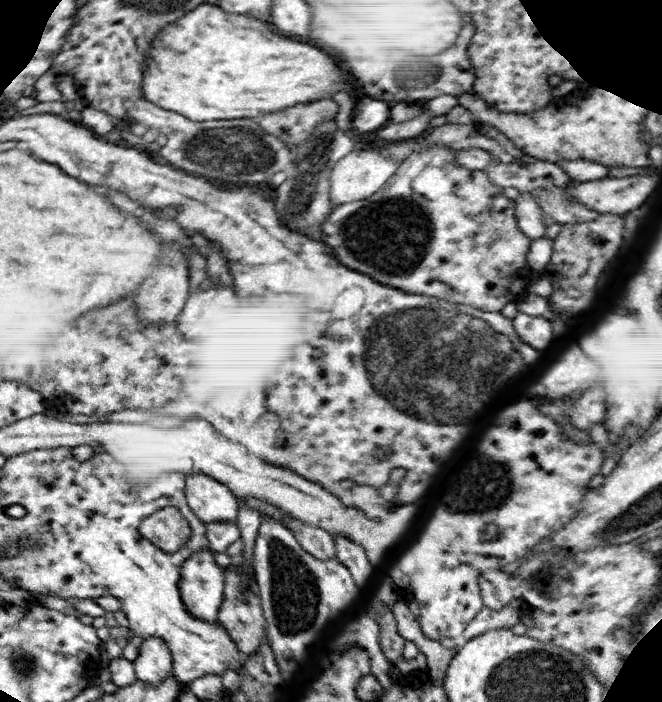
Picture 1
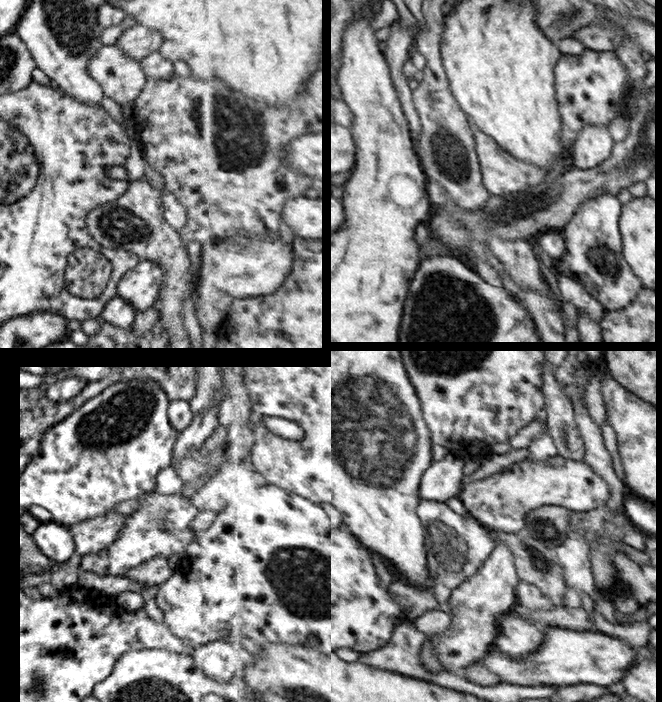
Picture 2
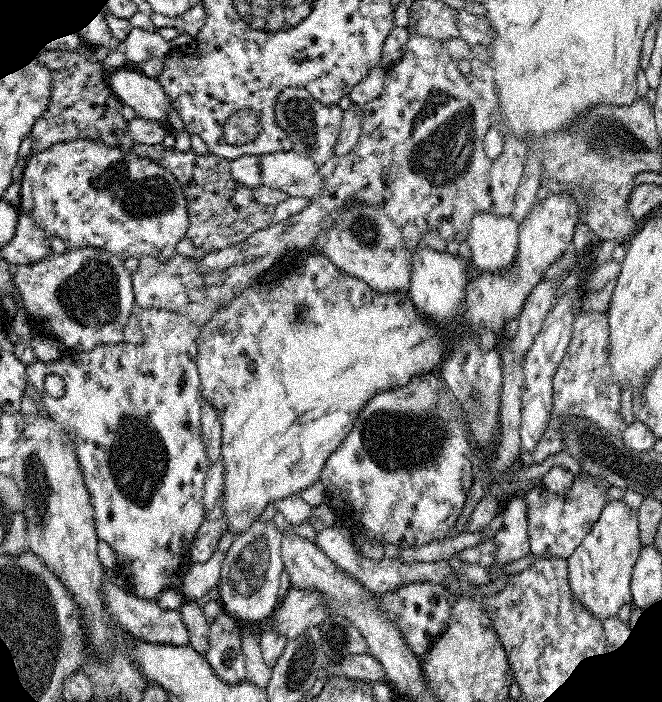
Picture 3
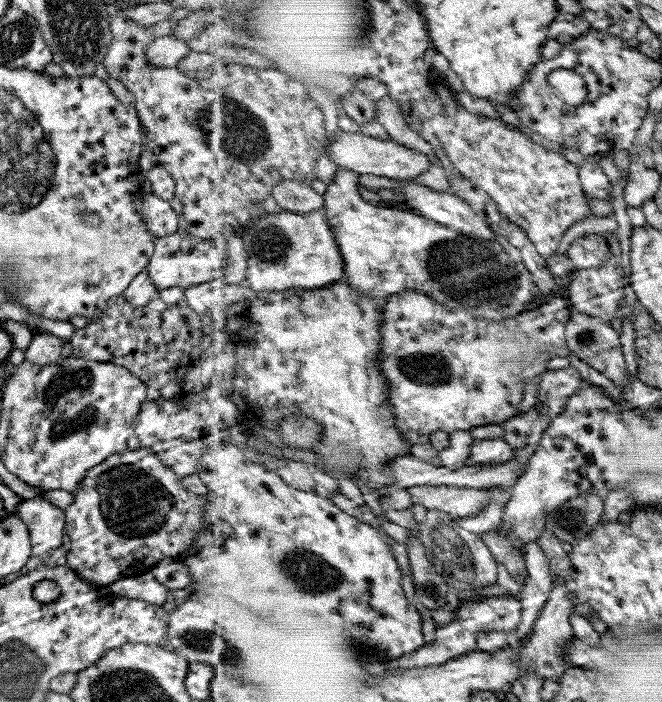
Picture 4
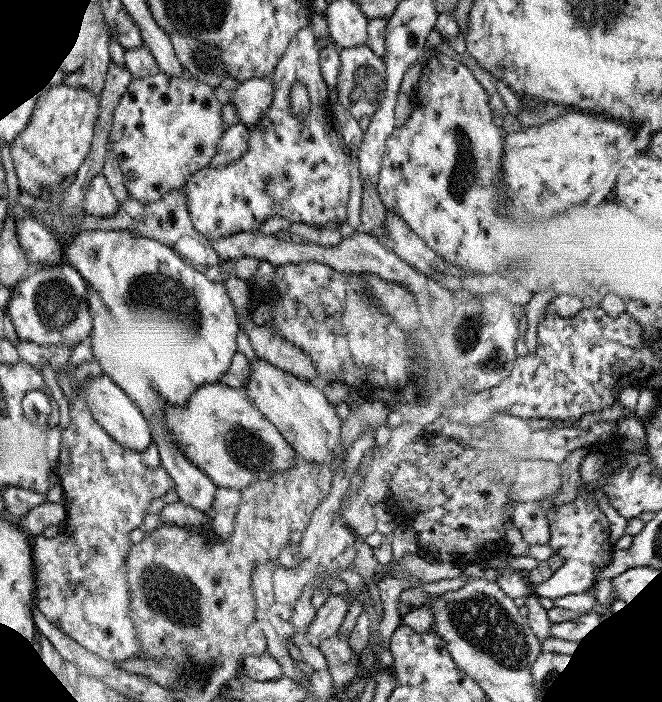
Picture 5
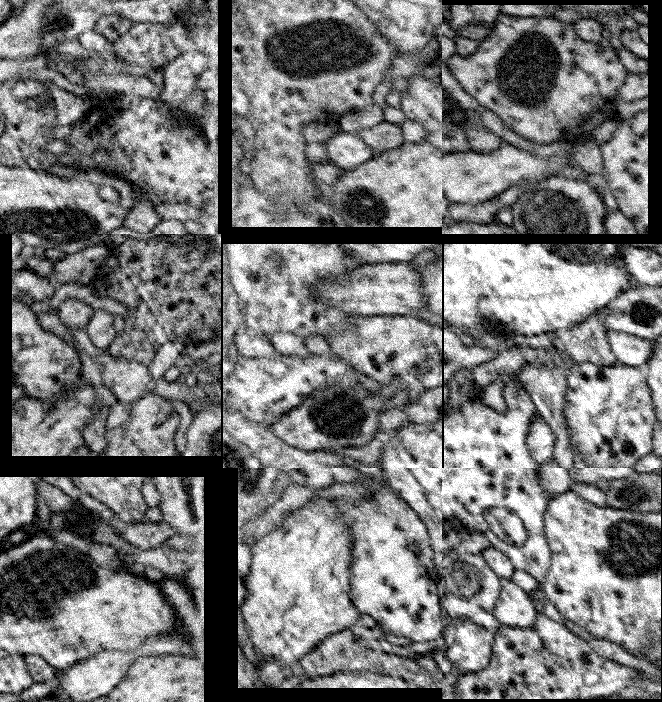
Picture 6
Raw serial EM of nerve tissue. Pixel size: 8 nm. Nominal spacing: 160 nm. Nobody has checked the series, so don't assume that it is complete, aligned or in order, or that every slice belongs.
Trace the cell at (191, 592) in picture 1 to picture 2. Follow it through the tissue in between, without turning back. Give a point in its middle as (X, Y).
(24, 334)

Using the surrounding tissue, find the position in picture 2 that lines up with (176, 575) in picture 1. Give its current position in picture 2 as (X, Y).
(53, 300)

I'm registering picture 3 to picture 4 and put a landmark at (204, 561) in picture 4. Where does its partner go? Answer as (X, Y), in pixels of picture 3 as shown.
(88, 383)

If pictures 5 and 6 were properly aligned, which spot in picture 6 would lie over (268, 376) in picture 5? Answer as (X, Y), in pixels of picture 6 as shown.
(367, 301)

